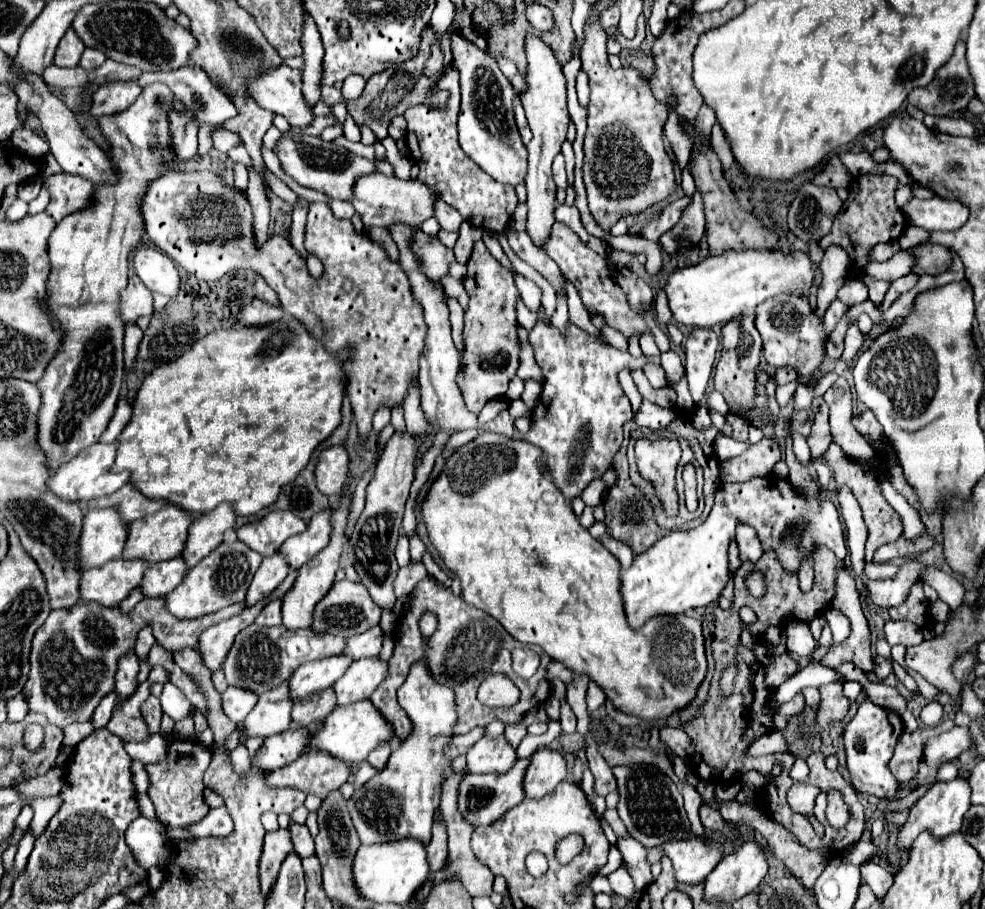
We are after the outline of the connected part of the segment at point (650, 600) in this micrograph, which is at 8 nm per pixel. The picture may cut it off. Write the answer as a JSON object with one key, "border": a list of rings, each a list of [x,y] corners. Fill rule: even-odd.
{"border":[[[755,476],[741,484],[725,482],[717,490],[715,504],[701,526],[667,534],[647,552],[635,556],[627,570],[621,570],[621,594],[629,624],[639,628],[655,614],[683,614],[689,608],[715,602],[731,578],[727,552],[737,524],[753,526],[763,550],[773,550],[787,574],[797,574],[803,560],[813,562],[811,554],[819,544],[835,552],[837,558],[845,558],[847,554],[837,508],[821,494],[803,494],[787,478],[775,476]],[[797,524],[803,524],[799,536]]]}

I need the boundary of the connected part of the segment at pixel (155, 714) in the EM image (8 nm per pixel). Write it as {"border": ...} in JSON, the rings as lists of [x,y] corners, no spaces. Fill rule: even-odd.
{"border":[[[151,695],[141,706],[141,714],[147,720],[147,730],[149,736],[153,734],[161,734],[161,716],[163,716],[162,709],[158,704],[158,698]]]}

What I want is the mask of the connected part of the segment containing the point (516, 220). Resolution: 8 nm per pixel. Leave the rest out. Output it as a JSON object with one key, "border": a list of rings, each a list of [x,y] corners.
{"border":[[[519,202],[519,206],[515,208],[511,226],[513,226],[517,232],[523,232],[523,230],[525,230],[525,224],[527,224],[527,206],[525,206],[523,202]]]}

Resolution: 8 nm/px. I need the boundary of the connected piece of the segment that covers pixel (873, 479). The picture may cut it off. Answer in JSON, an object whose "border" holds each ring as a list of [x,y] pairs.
{"border":[[[835,442],[829,444],[829,448],[827,448],[825,454],[823,454],[823,460],[825,460],[825,464],[829,464],[829,468],[833,470],[833,478],[835,478],[837,492],[839,492],[843,486],[847,486],[847,488],[853,492],[853,496],[857,498],[857,502],[859,502],[859,506],[861,506],[861,510],[863,510],[863,520],[865,520],[865,524],[867,524],[867,528],[869,528],[869,538],[867,538],[867,546],[865,546],[865,562],[871,562],[871,560],[873,560],[873,554],[875,554],[875,550],[877,550],[879,546],[889,544],[889,542],[893,542],[893,540],[897,540],[897,538],[901,536],[901,530],[903,530],[901,518],[899,518],[899,514],[887,504],[887,500],[883,498],[883,492],[881,492],[877,474],[875,474],[867,464],[863,464],[861,460],[855,460],[853,456],[845,454]]]}

